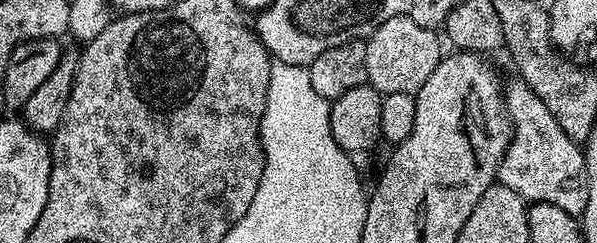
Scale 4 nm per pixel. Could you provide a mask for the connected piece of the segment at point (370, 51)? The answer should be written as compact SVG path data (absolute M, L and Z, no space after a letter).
M404 16L384 20L384 24L365 39L367 83L381 95L392 92L417 94L420 88L424 88L424 80L436 72L436 64L440 64L444 57L443 43L440 38L438 43L434 34L437 33L431 27L416 24L416 20Z

